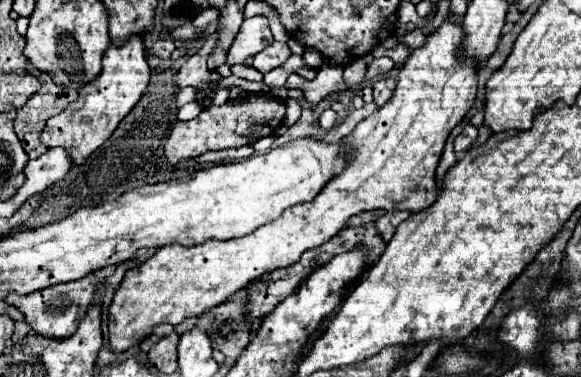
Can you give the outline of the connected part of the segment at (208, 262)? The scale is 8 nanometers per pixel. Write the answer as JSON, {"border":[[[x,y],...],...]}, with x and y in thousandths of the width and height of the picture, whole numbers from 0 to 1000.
{"border":[[[771,45],[750,82],[733,93],[730,119],[709,130],[699,167],[688,178],[685,220],[671,268],[664,268],[664,279],[657,279],[637,310],[620,321],[613,342],[596,363],[592,385],[613,395],[613,416],[534,538],[516,538],[492,554],[475,586],[465,586],[420,629],[389,634],[389,639],[358,634],[334,655],[313,655],[306,645],[275,655],[272,676],[265,671],[255,692],[224,714],[207,767],[200,772],[189,809],[189,830],[186,830],[189,926],[217,931],[220,920],[234,915],[244,894],[258,889],[272,857],[306,862],[317,846],[341,841],[351,825],[386,804],[413,767],[427,767],[427,756],[437,740],[451,735],[454,724],[509,698],[523,666],[551,655],[554,645],[568,639],[585,607],[596,602],[602,576],[623,560],[640,560],[640,554],[692,560],[695,554],[706,565],[719,565],[740,549],[740,538],[754,517],[747,459],[750,459],[750,438],[757,427],[768,363],[799,316],[799,305],[809,294],[819,263],[819,236],[823,236],[819,167],[823,162],[816,151],[795,146],[799,98],[802,88],[799,88],[795,61],[781,61]]]}

